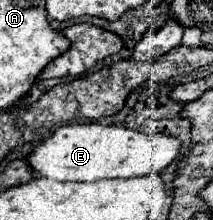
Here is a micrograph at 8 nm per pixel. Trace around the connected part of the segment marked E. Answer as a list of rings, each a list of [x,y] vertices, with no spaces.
[[[70,123],[58,127],[46,141],[26,157],[30,169],[54,181],[98,181],[116,177],[140,177],[162,173],[180,153],[180,141],[174,135],[146,135],[116,125]]]

